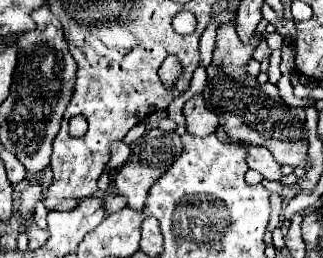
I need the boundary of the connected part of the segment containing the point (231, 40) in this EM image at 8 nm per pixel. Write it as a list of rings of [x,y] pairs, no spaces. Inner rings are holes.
[[[236,19],[222,23],[216,35],[216,47],[212,63],[208,65],[208,81],[202,91],[206,105],[218,115],[220,127],[236,143],[262,145],[272,151],[280,165],[304,167],[306,165],[306,111],[302,107],[290,107],[278,93],[278,87],[260,87],[256,77],[246,71],[252,51],[260,43],[260,35],[254,33],[250,43],[242,43],[236,33]]]

